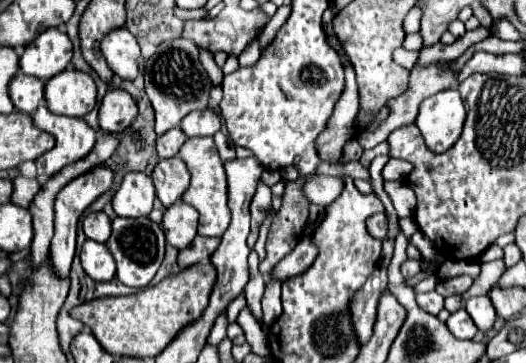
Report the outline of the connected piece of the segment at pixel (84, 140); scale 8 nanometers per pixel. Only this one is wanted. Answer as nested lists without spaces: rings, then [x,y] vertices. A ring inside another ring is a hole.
[[[41,105],[31,117],[39,129],[55,137],[55,147],[35,161],[37,175],[57,175],[65,165],[87,157],[97,141],[97,131],[93,131],[83,119],[53,115],[45,105]]]

